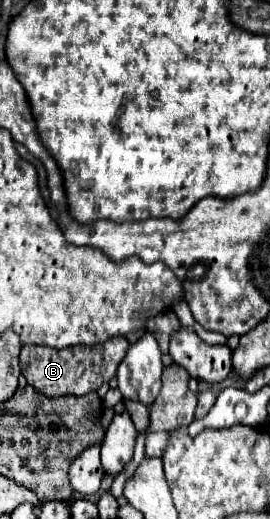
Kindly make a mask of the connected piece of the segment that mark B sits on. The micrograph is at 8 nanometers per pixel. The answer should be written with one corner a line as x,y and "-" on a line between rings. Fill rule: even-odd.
115,337
113,341
105,341
103,345
77,345
67,349
47,349
47,345
23,345
21,349
21,371
29,385
33,385
39,393
47,397
61,397
61,395
87,395
89,391
97,391
103,383
115,377
119,363
127,353
129,341
125,337

